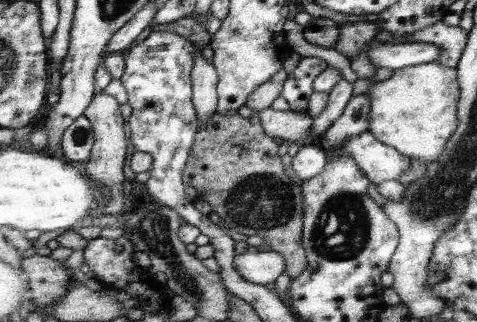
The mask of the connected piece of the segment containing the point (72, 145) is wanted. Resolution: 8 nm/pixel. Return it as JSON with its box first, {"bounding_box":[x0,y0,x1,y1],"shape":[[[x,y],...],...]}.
{"bounding_box":[61,115,95,162],"shape":[[[86,115],[76,118],[76,121],[67,130],[61,140],[61,155],[70,162],[85,161],[90,159],[95,138],[90,121]]]}

